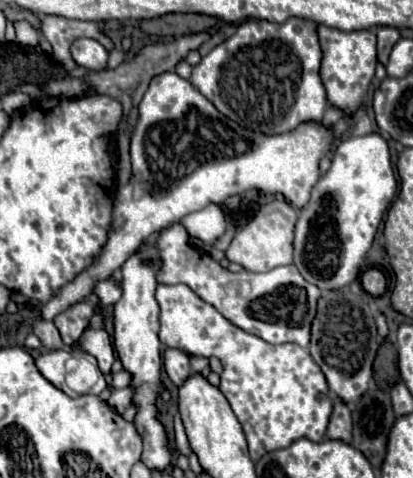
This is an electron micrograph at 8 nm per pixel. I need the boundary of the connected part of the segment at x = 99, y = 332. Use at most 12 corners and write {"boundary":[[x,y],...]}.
{"boundary":[[101,303],[79,347],[93,355],[109,375],[115,361],[109,333],[103,327]]}

